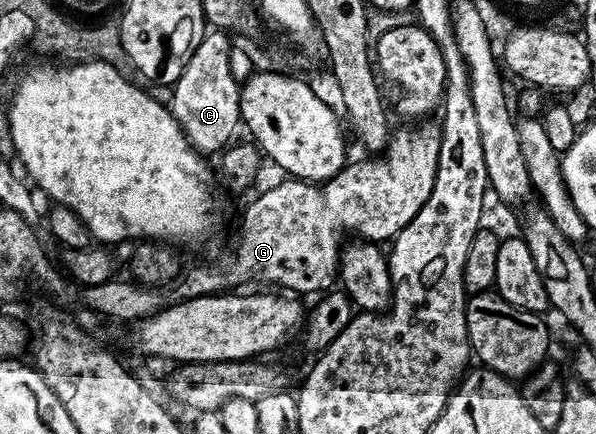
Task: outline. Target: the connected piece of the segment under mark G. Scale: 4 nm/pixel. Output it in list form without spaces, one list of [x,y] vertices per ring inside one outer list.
[[[420,122],[411,130],[397,129],[388,138],[385,152],[378,157],[364,157],[348,162],[337,175],[321,186],[302,179],[287,177],[283,183],[270,191],[256,194],[247,205],[243,218],[239,221],[239,234],[228,253],[220,255],[216,261],[195,265],[184,272],[184,298],[210,297],[216,293],[238,290],[246,281],[263,279],[281,285],[288,292],[323,293],[330,290],[338,278],[339,254],[341,252],[342,231],[351,231],[362,240],[385,243],[392,240],[404,229],[417,211],[424,206],[436,182],[436,167],[439,166],[440,135],[442,128],[435,122]]]

